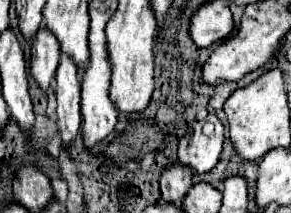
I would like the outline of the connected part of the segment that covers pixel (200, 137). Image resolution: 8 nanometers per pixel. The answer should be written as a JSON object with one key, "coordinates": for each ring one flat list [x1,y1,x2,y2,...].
{"coordinates":[[215,114,195,120,179,140,179,162,189,164,195,172,209,172,217,162,223,146,223,124]]}

